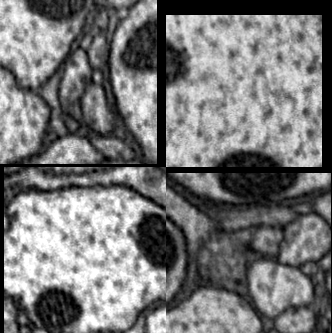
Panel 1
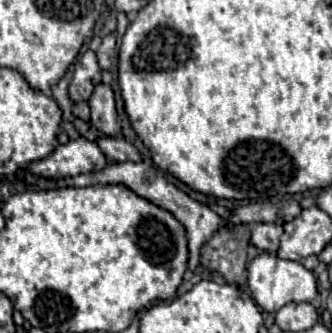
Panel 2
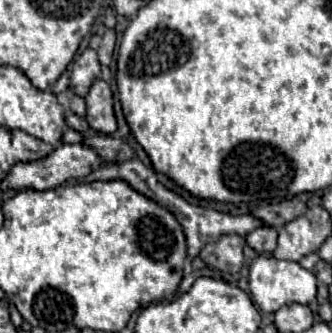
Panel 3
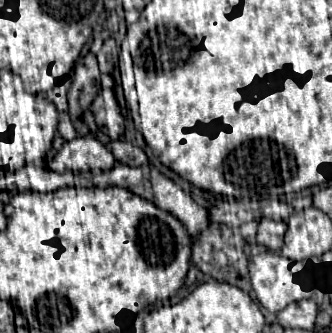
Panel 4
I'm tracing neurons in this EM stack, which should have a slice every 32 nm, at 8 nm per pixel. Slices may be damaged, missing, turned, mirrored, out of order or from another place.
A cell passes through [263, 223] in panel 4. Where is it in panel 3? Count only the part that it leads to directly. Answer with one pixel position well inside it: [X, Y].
[264, 240]

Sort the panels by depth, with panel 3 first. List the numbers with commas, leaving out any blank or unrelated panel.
3, 2, 1, 4

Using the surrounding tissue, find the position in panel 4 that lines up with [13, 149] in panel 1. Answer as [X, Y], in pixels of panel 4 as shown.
[23, 152]

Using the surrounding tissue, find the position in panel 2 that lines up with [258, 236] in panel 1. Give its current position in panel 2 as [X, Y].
[260, 230]

